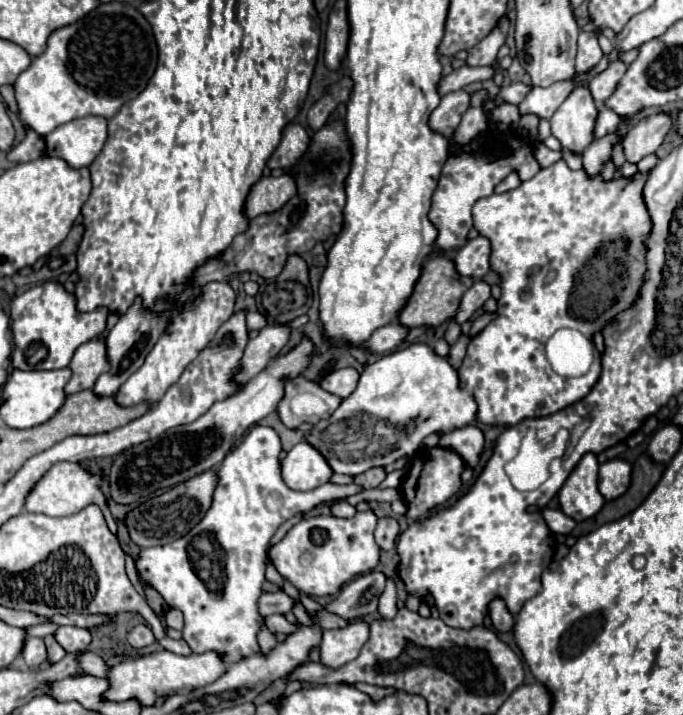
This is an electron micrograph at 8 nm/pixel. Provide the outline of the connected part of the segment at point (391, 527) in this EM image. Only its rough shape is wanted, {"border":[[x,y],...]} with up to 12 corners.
{"border":[[382,518],[376,528],[376,542],[392,550],[398,540],[398,522]]}

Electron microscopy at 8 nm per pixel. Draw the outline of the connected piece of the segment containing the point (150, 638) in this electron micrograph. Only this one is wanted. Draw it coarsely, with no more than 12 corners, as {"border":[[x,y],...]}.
{"border":[[140,624],[128,634],[132,648],[146,648],[156,638]]}

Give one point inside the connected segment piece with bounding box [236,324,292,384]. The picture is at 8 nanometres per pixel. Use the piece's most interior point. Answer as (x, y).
(260, 351)

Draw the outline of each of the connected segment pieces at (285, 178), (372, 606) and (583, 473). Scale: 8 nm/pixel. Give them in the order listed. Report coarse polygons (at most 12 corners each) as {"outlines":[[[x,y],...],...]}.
{"outlines":[[[292,174],[260,178],[246,200],[248,218],[280,210],[296,192]],[[366,572],[344,584],[326,608],[346,620],[372,614],[386,574]],[[584,454],[558,492],[576,522],[600,512],[598,460]]]}

